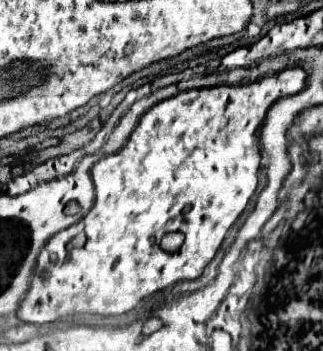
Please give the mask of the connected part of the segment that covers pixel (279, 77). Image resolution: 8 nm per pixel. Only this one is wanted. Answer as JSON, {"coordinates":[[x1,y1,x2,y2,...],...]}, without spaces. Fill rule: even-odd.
{"coordinates":[[289,66,255,82,179,92,155,104,141,118,129,142,91,168,91,180,95,184,93,208,81,222,55,234,41,250,35,266,37,272,17,316,33,324,45,324,81,312,117,316,129,312,139,300,161,288,179,280,199,278,257,188,261,148,255,132,259,124,275,100,301,92,307,86,307,78,303,66],[167,232,181,232,185,236,177,252,165,252,161,248,161,238]]}

